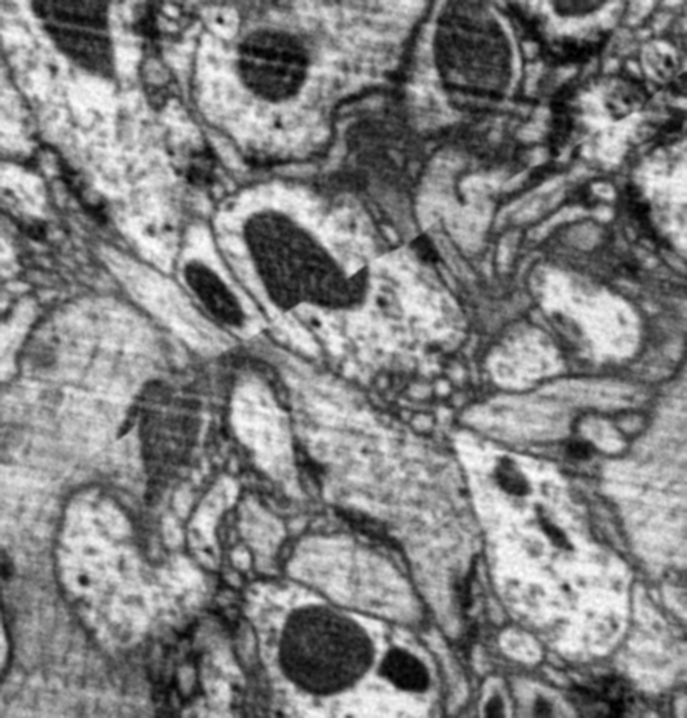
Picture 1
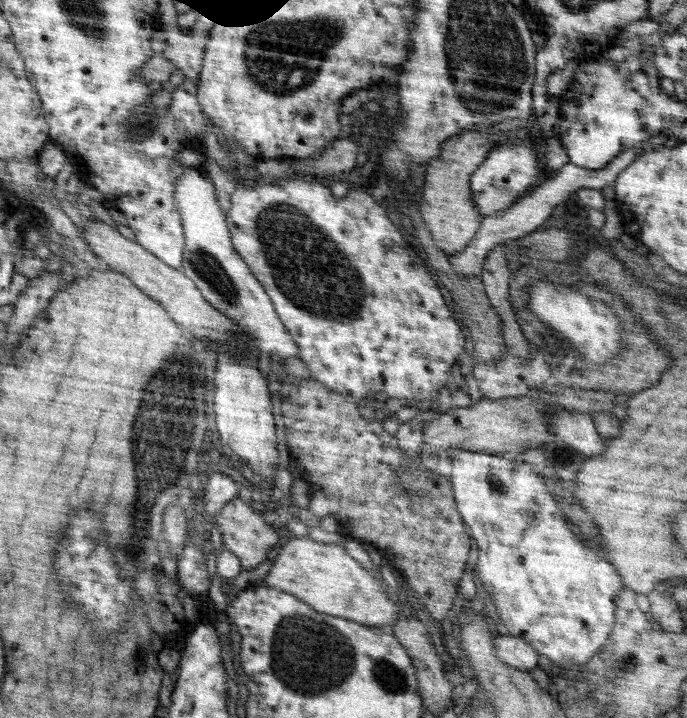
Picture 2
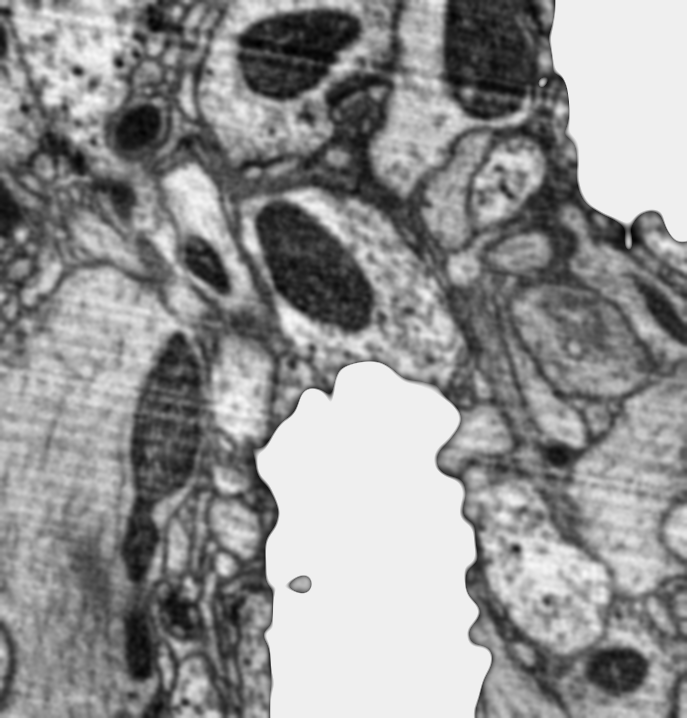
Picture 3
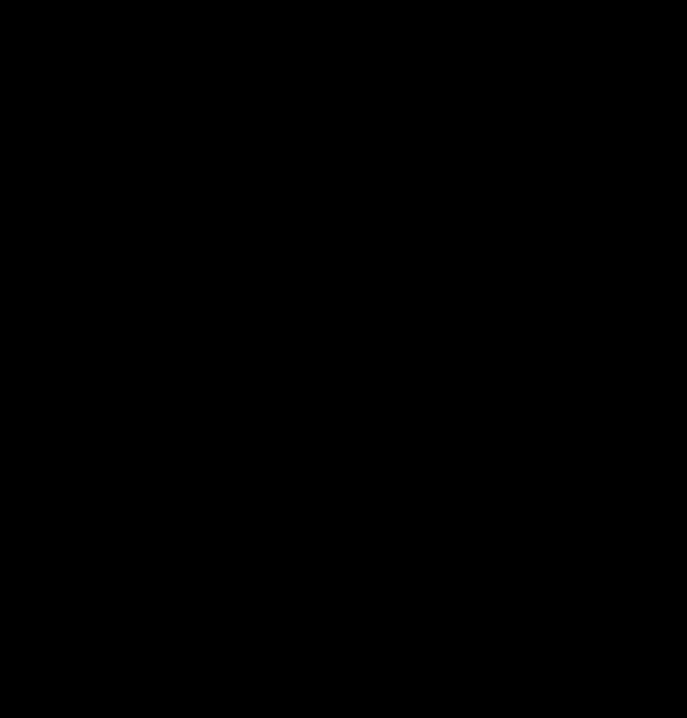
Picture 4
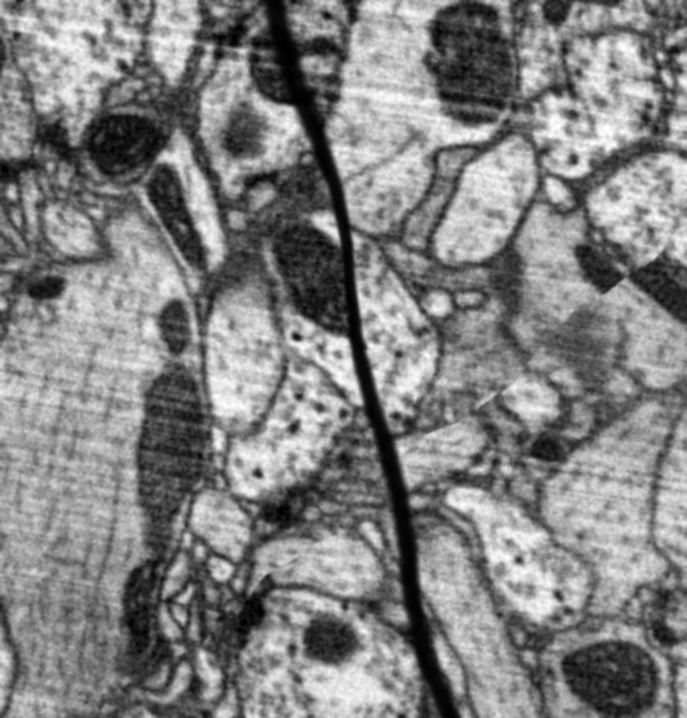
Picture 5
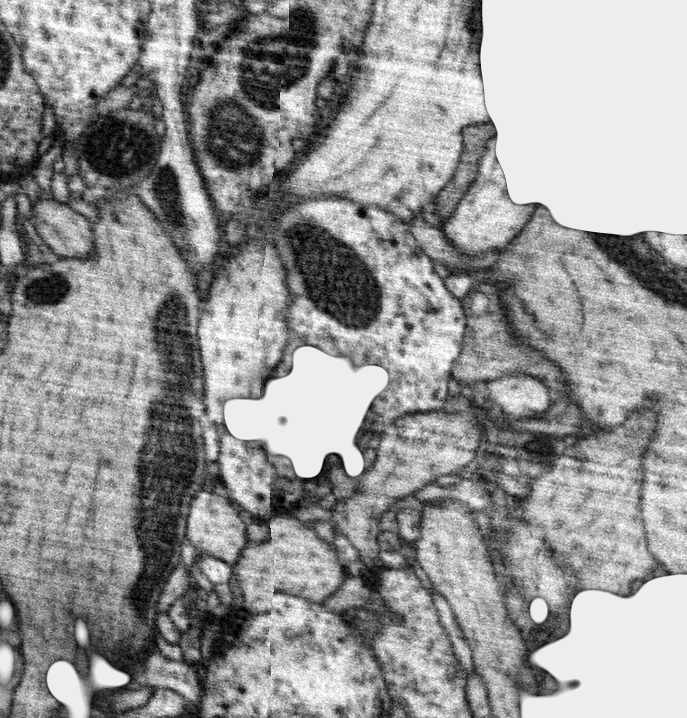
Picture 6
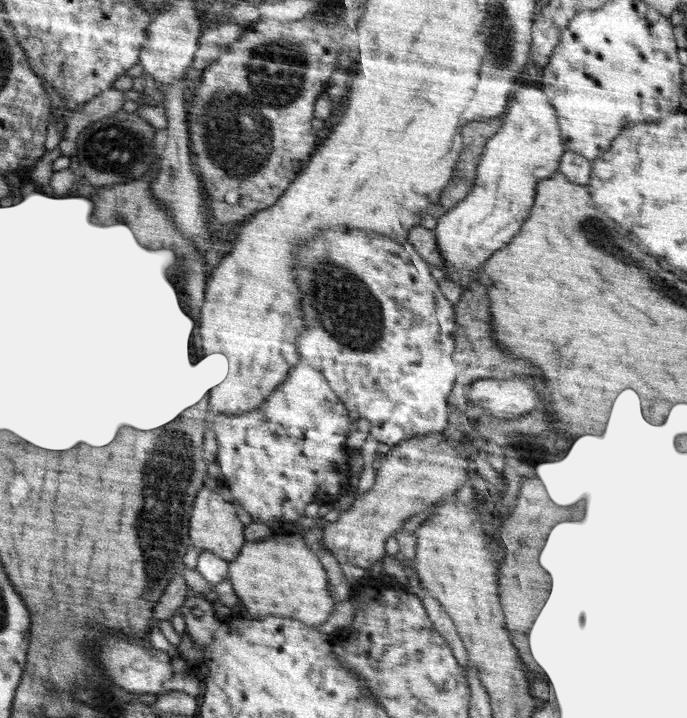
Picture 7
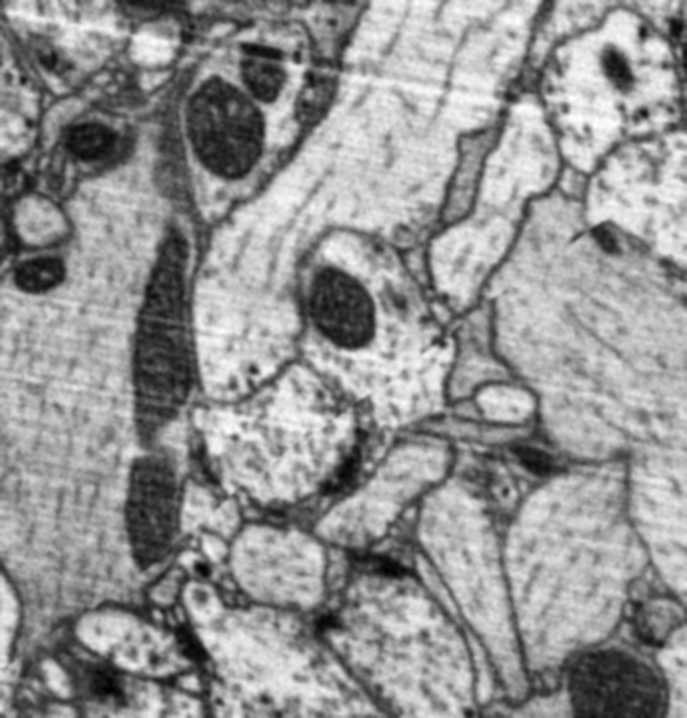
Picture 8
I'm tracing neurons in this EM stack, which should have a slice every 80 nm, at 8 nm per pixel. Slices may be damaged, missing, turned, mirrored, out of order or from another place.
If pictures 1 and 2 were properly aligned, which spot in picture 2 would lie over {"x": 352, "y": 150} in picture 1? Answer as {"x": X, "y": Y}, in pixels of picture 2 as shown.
{"x": 362, "y": 143}

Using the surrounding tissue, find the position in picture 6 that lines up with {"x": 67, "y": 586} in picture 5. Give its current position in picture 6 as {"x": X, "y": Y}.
{"x": 70, "y": 590}

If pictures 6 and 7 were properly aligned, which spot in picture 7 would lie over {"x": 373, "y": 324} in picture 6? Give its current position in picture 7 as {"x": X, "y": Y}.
{"x": 376, "y": 346}

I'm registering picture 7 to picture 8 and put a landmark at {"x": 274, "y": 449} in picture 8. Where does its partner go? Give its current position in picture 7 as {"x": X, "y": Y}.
{"x": 284, "y": 455}

